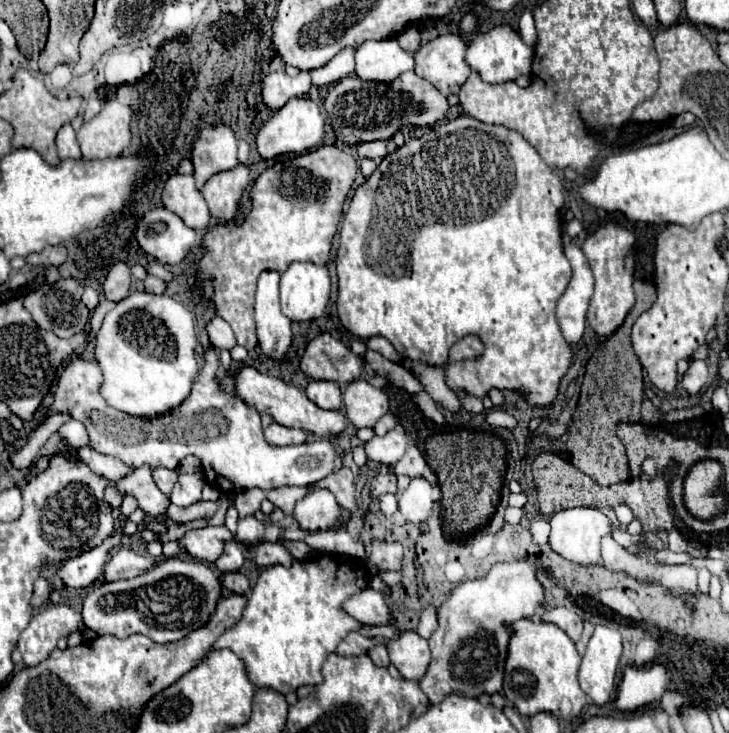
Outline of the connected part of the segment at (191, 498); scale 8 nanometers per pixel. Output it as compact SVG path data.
M201 472L197 474L179 474L179 480L171 492L171 502L177 506L191 506L201 500L201 490L205 486L205 478Z

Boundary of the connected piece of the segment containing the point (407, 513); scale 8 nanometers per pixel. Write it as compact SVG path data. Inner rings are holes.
M413 478L403 494L399 494L399 512L407 522L423 522L433 508L433 486L423 478Z

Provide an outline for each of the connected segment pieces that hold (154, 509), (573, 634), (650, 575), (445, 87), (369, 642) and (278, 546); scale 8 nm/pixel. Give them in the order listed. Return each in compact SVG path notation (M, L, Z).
M141 466L137 468L131 476L123 478L117 482L117 488L121 494L133 494L139 502L139 508L149 514L149 516L165 516L169 508L169 498L157 490L153 478L151 478L151 468Z
M553 608L553 610L545 612L545 614L541 616L541 620L543 620L543 622L557 624L573 642L577 642L577 640L581 638L583 620L581 620L575 612L567 610L567 608Z
M613 536L601 540L603 566L613 572L625 572L639 582L659 584L673 596L697 596L697 570L693 566L667 566L651 558L639 556L633 550L623 548Z
M445 34L439 36L427 44L423 44L415 54L415 74L423 76L427 82L431 82L439 92L445 96L459 94L459 88L465 84L467 76L471 74L469 66L465 64L465 42L457 34Z
M349 632L337 646L337 654L341 656L357 656L357 654L365 654L371 646L379 644L379 638L367 638L359 632Z
M261 542L257 544L255 548L249 548L247 550L247 558L257 562L259 566L275 566L275 564L281 564L281 566L291 566L295 562L293 554L281 544L281 542Z

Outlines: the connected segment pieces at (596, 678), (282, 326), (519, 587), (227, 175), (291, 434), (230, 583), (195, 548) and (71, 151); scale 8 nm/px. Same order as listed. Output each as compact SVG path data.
M595 626L595 632L579 666L579 684L597 706L605 704L615 688L615 672L621 658L621 634L607 626Z
M263 272L257 284L255 322L261 352L271 360L283 360L293 344L291 320L281 312L279 274Z
M527 558L513 560L513 562L499 562L495 564L483 578L461 582L451 598L439 606L439 628L429 638L431 648L431 664L423 680L419 682L421 690L429 698L431 704L439 704L449 694L459 696L473 696L479 694L495 694L503 686L503 668L507 660L507 644L511 640L511 622L521 618L533 618L537 608L545 606L545 588L535 576L535 568Z
M237 164L233 170L225 170L211 176L201 188L201 194L211 210L211 216L221 220L233 220L237 212L237 202L247 184L249 168L245 164Z
M273 422L269 428L265 428L265 438L269 444L275 446L289 446L289 444L303 444L307 442L309 432L303 432L299 428L287 428L277 422Z
M227 572L223 576L223 588L233 594L249 594L249 580L241 572Z
M205 526L183 534L179 538L179 544L189 556L203 562L215 562L221 556L223 542L231 538L233 536L225 526Z
M65 124L59 134L57 134L57 150L59 150L59 158L65 160L65 158L81 158L81 150L79 150L79 144L77 144L77 138L75 138L75 132L71 128L71 124Z

